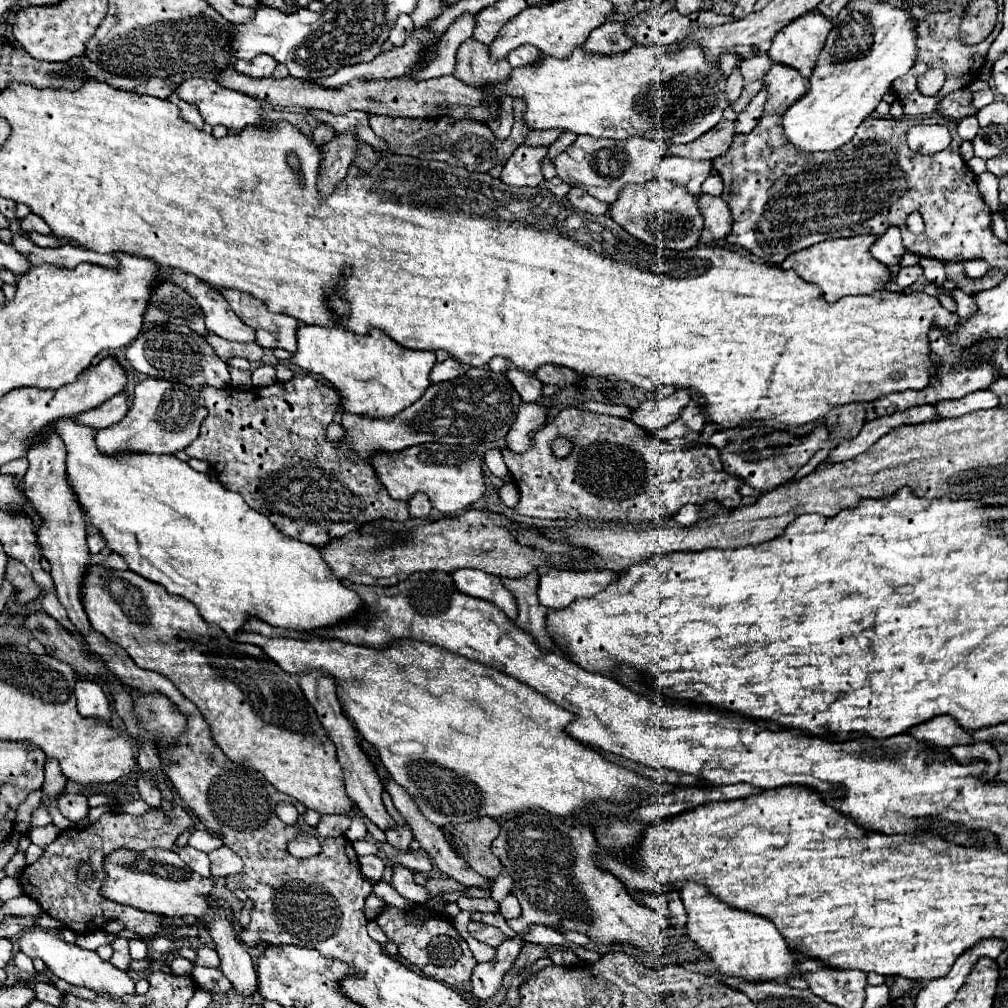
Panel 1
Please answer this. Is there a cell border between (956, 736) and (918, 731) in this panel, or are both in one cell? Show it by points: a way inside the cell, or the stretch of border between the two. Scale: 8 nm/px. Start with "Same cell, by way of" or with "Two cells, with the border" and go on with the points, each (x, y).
Same cell, by way of (937, 735)

